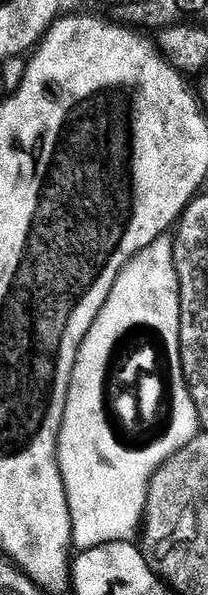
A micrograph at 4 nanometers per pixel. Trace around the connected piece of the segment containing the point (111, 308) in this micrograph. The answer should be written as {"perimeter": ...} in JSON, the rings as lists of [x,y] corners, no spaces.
{"perimeter":[[[161,237],[157,241],[153,241],[145,249],[136,253],[121,268],[105,305],[93,321],[85,341],[79,346],[75,368],[71,374],[71,385],[63,414],[63,424],[59,430],[57,458],[71,514],[69,539],[76,548],[79,546],[80,552],[100,547],[106,543],[130,543],[140,534],[143,515],[147,512],[147,494],[151,478],[157,473],[157,469],[161,469],[163,463],[167,463],[176,455],[178,451],[175,447],[181,450],[191,439],[191,427],[174,427],[171,433],[161,441],[161,445],[152,447],[149,451],[142,451],[141,455],[136,457],[116,446],[116,441],[111,438],[106,423],[100,417],[103,362],[107,360],[107,353],[115,342],[115,336],[119,335],[120,331],[124,331],[124,328],[131,327],[136,323],[147,323],[152,327],[158,327],[159,331],[164,332],[169,338],[179,337],[179,282],[173,261],[173,242],[170,238]]]}

